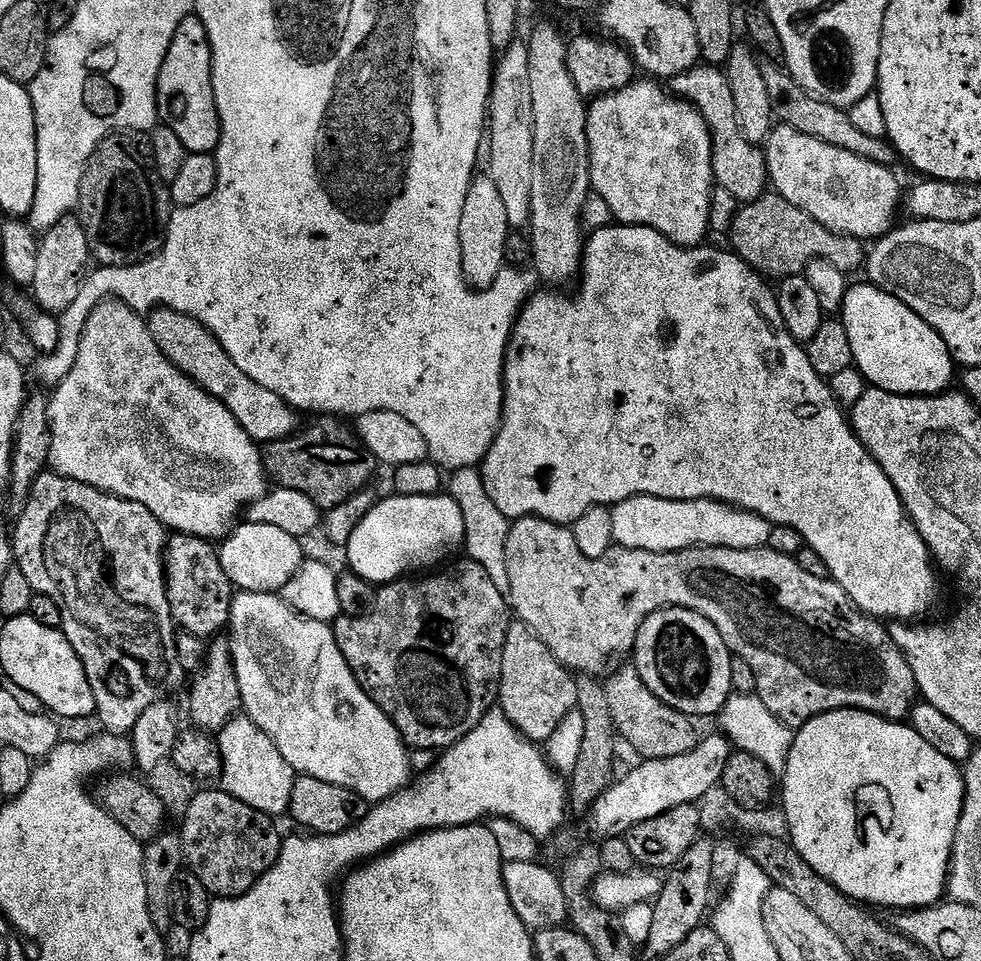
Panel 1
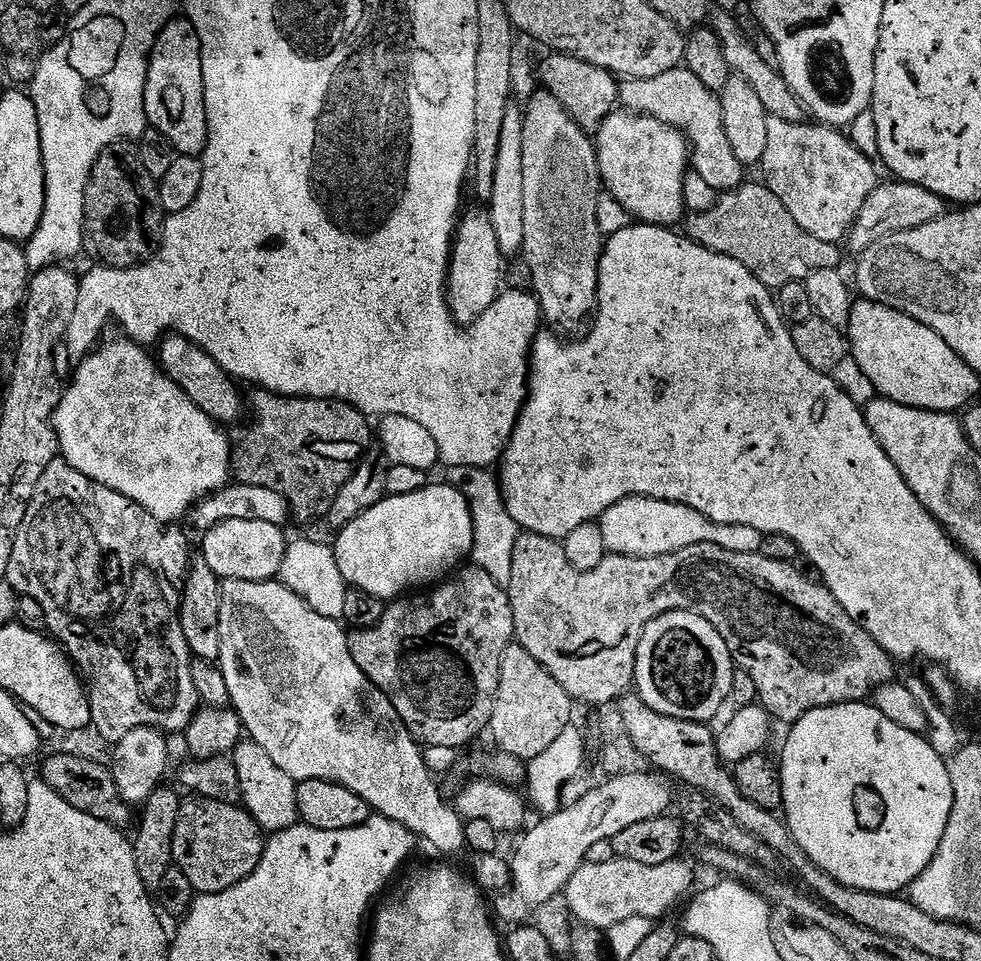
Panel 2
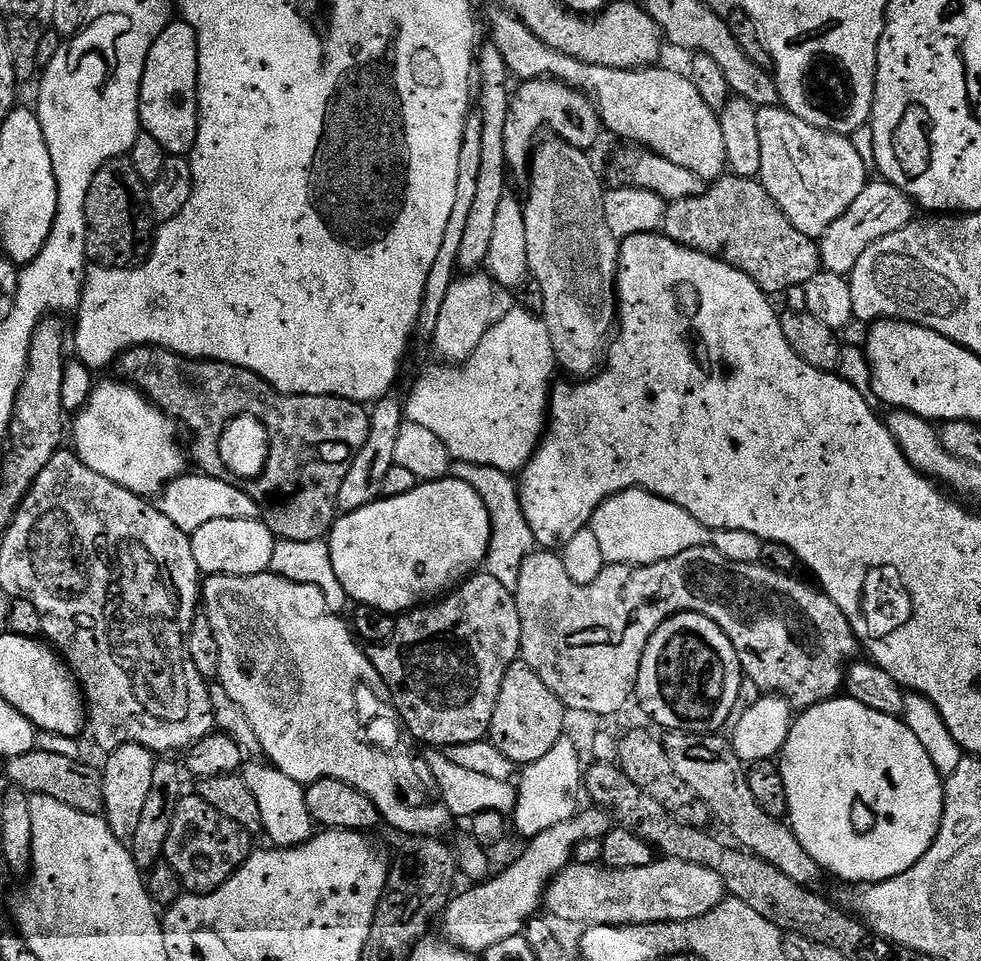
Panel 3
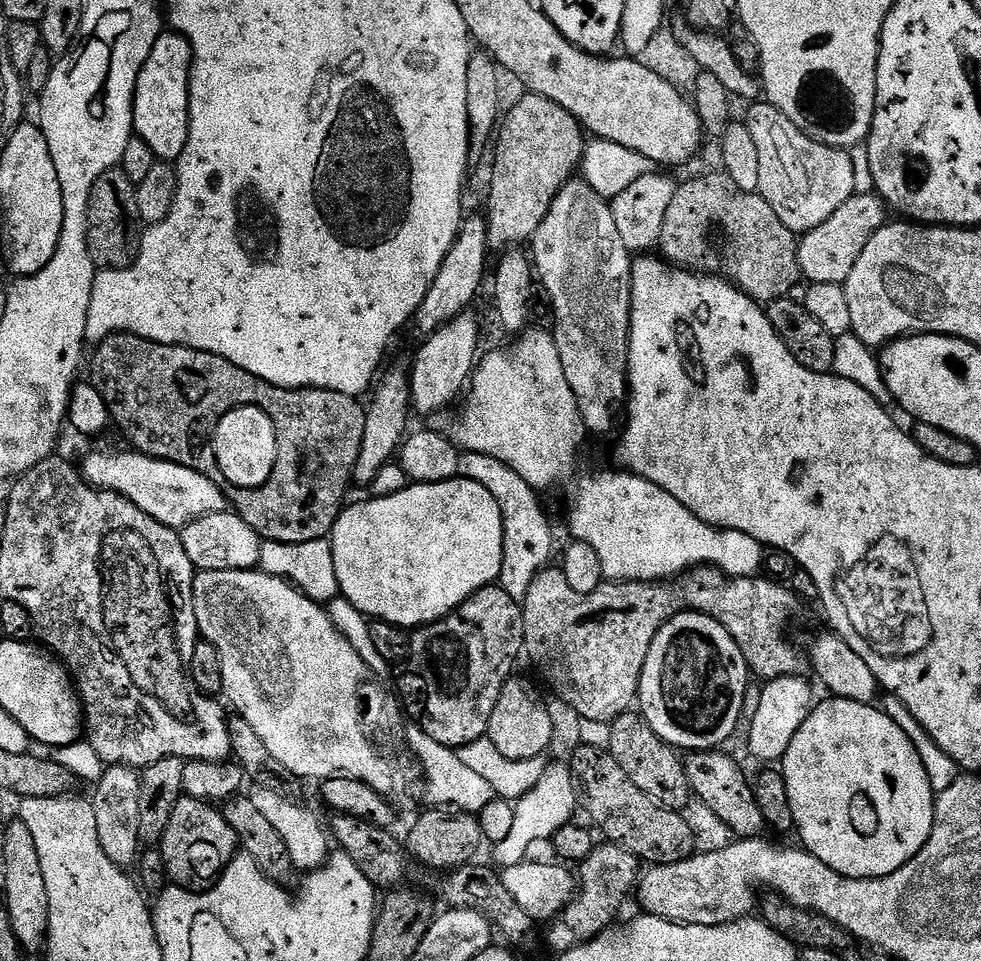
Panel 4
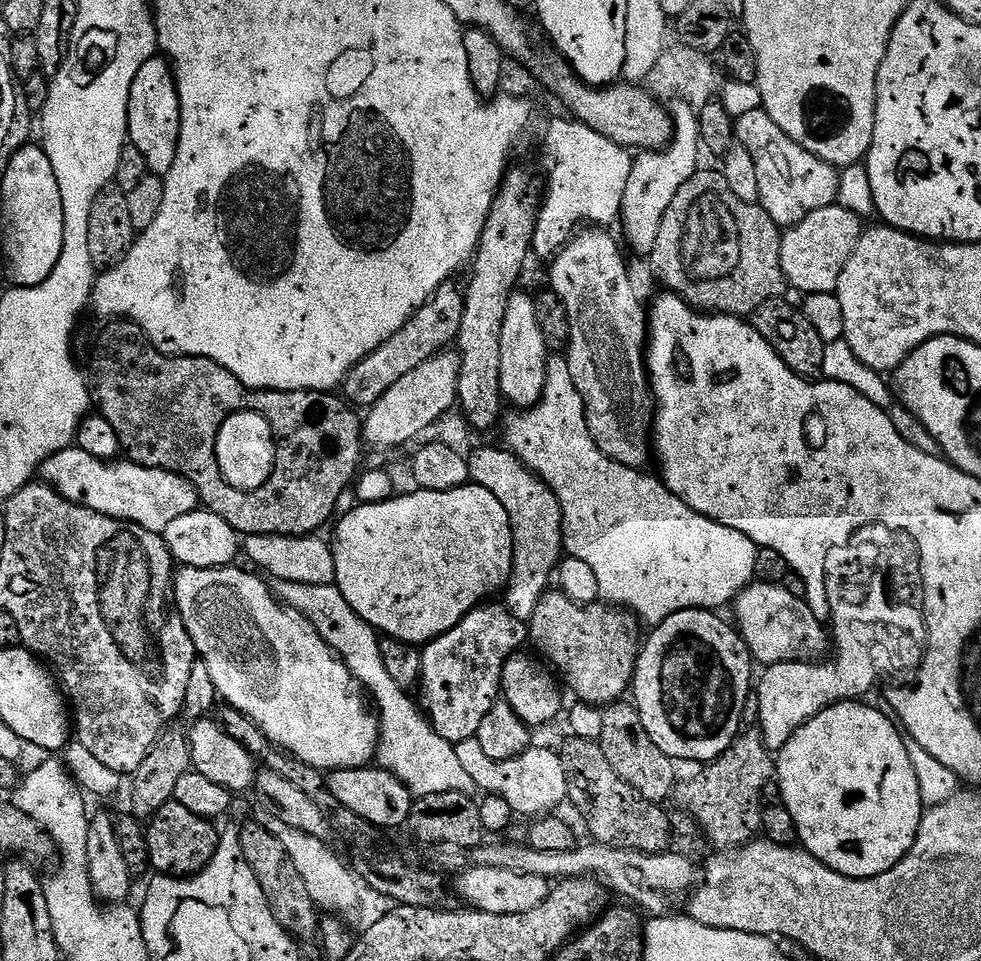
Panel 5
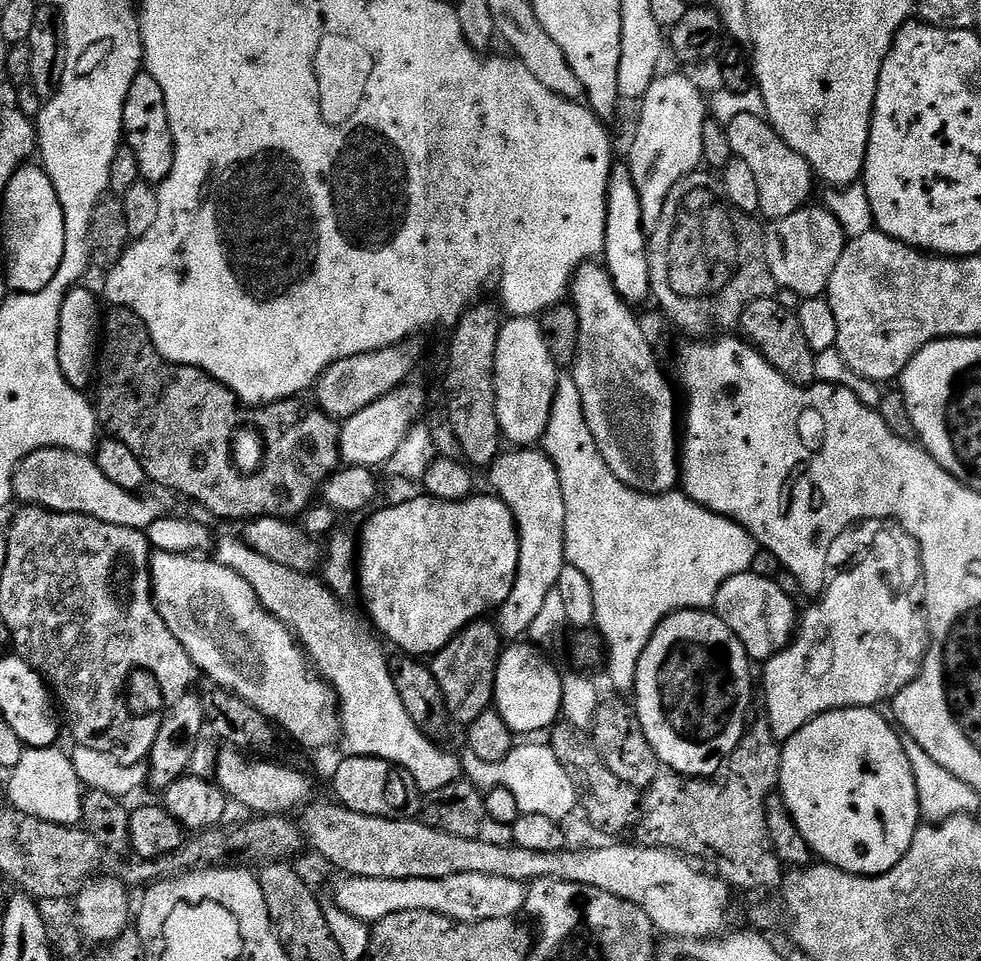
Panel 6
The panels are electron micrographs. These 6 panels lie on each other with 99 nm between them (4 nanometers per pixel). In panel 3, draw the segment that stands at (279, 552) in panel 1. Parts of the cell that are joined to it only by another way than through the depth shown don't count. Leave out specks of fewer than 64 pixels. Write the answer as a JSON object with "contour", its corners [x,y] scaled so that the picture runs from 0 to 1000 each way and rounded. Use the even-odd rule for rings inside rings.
{"contour":[[[223,540],[195,555],[195,572],[207,598],[258,599],[274,594],[282,561],[265,541]]]}

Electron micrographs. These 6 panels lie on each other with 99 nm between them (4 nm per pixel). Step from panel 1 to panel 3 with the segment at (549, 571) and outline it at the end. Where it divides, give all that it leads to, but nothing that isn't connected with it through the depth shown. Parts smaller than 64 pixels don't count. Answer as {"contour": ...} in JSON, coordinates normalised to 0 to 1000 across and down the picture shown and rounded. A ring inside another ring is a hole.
{"contour":[[[723,568],[695,572],[687,581],[666,587],[620,587],[606,606],[589,610],[577,597],[574,578],[563,572],[544,572],[532,587],[532,597],[524,613],[528,643],[532,647],[530,683],[557,710],[559,717],[565,718],[576,738],[597,739],[624,747],[645,727],[652,686],[673,650],[692,637],[710,637],[728,646],[744,664],[759,704],[768,707],[779,722],[797,724],[811,739],[829,737],[839,728],[857,723],[862,700],[874,686],[875,667],[862,639],[854,635],[852,627],[835,611],[810,601],[783,592],[776,585],[748,585]]]}

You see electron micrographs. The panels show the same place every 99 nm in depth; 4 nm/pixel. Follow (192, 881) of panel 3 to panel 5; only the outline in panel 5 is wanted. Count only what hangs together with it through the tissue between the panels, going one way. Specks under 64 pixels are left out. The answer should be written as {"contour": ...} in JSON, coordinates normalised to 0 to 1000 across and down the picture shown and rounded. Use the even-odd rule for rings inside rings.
{"contour":[[[179,832],[169,835],[161,847],[150,854],[147,871],[151,881],[151,898],[160,908],[191,914],[206,906],[218,893],[224,875],[224,866],[217,854],[209,849],[196,847]]]}

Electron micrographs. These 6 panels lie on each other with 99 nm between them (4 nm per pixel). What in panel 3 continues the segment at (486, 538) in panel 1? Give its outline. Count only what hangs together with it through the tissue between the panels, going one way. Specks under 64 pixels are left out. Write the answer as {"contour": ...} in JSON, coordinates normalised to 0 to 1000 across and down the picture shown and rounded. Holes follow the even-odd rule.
{"contour":[[[468,481],[462,482],[460,494],[466,499],[475,502],[475,506],[483,506],[483,510],[487,510],[487,514],[495,522],[502,544],[495,594],[504,601],[508,601],[512,610],[524,614],[528,610],[528,599],[532,597],[532,587],[547,569],[544,552],[540,549],[537,535],[533,531],[527,501],[518,492],[507,487]]]}

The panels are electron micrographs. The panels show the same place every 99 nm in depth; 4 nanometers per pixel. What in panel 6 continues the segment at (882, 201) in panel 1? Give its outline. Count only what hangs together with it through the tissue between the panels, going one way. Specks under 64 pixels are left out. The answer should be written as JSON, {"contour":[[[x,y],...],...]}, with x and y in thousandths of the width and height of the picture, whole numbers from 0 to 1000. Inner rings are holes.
{"contour":[[[754,117],[746,126],[741,126],[740,136],[744,144],[744,156],[749,165],[760,169],[760,173],[765,173],[769,186],[773,188],[773,210],[775,211],[774,224],[780,225],[780,230],[796,229],[805,223],[809,223],[815,216],[821,215],[825,211],[824,208],[828,204],[828,187],[830,188],[830,180],[828,174],[822,169],[822,164],[818,164],[818,160],[813,160],[801,149],[798,144],[788,135],[786,129],[778,120],[770,121],[767,117]]]}

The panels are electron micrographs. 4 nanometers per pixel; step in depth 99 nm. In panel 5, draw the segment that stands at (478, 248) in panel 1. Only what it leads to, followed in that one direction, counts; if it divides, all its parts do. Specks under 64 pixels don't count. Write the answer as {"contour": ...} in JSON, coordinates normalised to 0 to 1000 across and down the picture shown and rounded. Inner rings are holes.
{"contour":[[[454,364],[449,369],[430,377],[414,393],[402,398],[385,418],[374,426],[369,437],[369,458],[379,466],[404,466],[428,456],[431,448],[455,427],[466,424],[467,389],[469,368],[465,364]]]}

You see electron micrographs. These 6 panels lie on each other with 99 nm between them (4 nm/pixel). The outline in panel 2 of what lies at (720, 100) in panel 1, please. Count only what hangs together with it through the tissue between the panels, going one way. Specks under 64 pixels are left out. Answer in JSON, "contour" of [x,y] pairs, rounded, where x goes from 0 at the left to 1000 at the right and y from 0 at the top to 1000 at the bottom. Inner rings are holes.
{"contour":[[[694,69],[679,73],[679,77],[671,77],[671,81],[637,82],[632,87],[631,107],[639,116],[665,121],[695,137],[701,145],[704,178],[710,179],[722,193],[728,194],[730,201],[737,202],[754,195],[760,175],[752,169],[752,164],[748,164],[748,156],[744,156],[744,148],[736,131],[733,99],[723,94],[708,77],[703,77],[701,71]]]}

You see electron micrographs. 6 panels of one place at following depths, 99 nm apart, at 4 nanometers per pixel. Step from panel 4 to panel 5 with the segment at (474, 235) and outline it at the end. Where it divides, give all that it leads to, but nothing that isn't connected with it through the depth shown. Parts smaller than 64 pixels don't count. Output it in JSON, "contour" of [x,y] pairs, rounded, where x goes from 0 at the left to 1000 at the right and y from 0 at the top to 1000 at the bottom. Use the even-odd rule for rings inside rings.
{"contour":[[[461,293],[452,296],[429,320],[424,322],[424,326],[414,335],[414,339],[410,339],[410,343],[406,343],[406,348],[393,352],[393,356],[389,356],[385,364],[369,373],[369,377],[356,385],[349,401],[350,415],[363,422],[381,421],[385,414],[389,414],[389,410],[393,410],[393,406],[398,406],[398,402],[402,402],[402,398],[414,393],[418,385],[430,381],[430,377],[449,369],[465,358],[471,339],[473,306],[463,297]]]}

